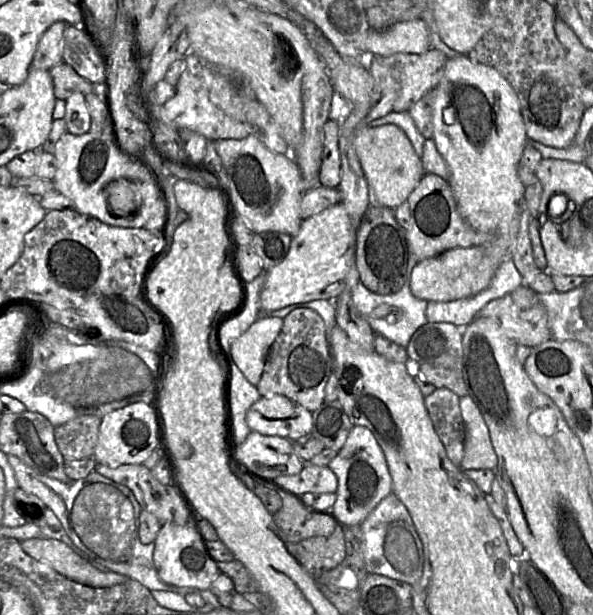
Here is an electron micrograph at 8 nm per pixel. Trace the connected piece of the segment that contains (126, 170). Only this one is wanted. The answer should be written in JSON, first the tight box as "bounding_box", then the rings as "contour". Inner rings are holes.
{"bounding_box":[53,130,158,228],"contour":[[[108,130],[102,131],[102,136],[94,136],[87,132],[83,135],[72,135],[69,132],[63,134],[55,145],[54,156],[57,161],[57,171],[53,178],[54,190],[65,195],[74,203],[74,209],[79,213],[92,216],[101,222],[121,228],[144,228],[146,222],[156,212],[158,200],[155,187],[152,183],[146,165],[139,159],[120,153],[112,144]],[[135,196],[134,211],[126,217],[113,217],[116,213],[111,208],[111,201],[117,209],[123,207],[125,199]]]}

